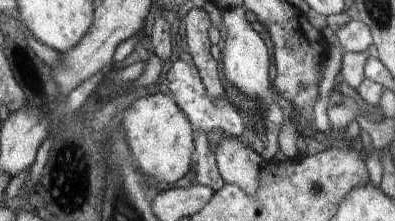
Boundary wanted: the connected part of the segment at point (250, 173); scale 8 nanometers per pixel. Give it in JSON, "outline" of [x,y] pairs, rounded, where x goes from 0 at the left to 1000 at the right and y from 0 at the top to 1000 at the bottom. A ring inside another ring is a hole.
{"outline":[[[562,615],[544,683],[547,747],[575,837],[600,837],[625,878],[646,882],[658,769],[673,751],[676,710],[630,674],[590,620]]]}

